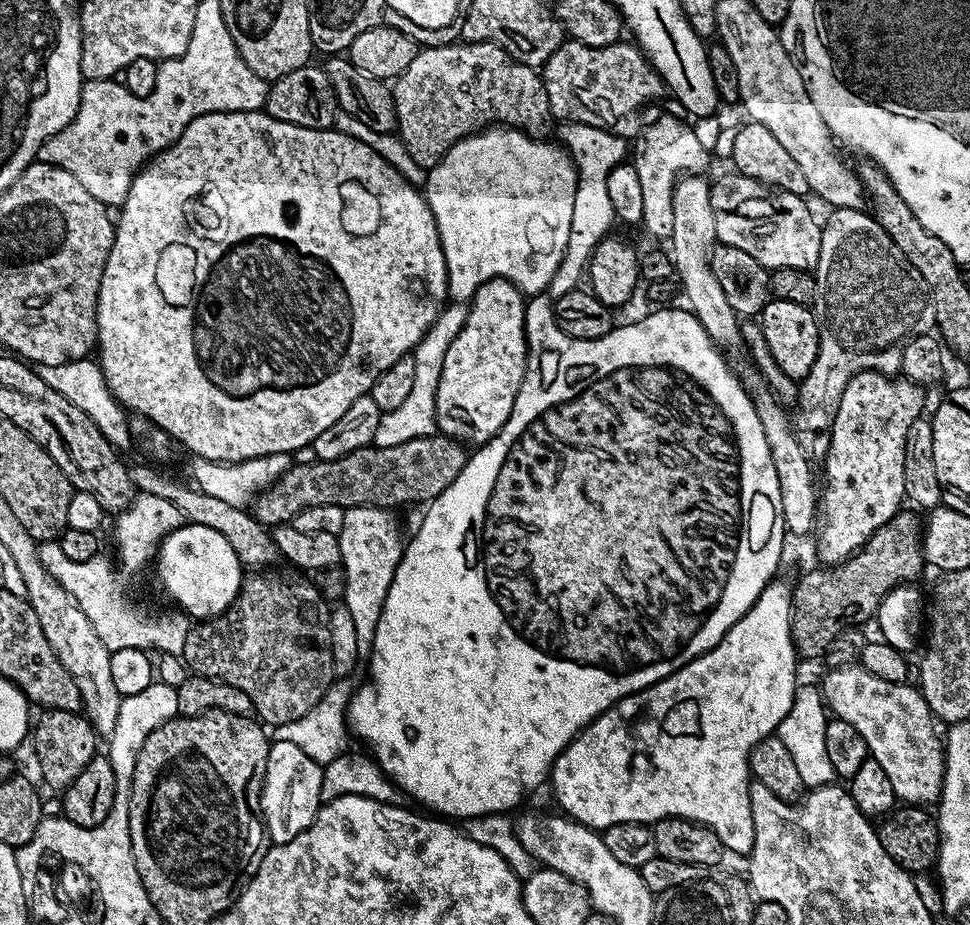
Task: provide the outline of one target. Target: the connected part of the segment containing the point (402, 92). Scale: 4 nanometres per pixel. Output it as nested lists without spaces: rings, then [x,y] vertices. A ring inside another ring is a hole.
[[[453,42],[439,44],[436,48],[421,47],[414,62],[410,62],[410,66],[396,77],[391,90],[400,141],[406,146],[410,158],[414,158],[414,162],[425,170],[431,170],[464,136],[471,136],[489,126],[497,124],[519,128],[529,134],[540,134],[550,121],[543,75],[537,69],[510,58],[506,50],[490,42]]]

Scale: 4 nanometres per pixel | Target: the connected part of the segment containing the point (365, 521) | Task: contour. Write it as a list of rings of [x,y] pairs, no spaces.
[[[358,506],[344,509],[342,530],[339,535],[340,564],[346,574],[346,590],[342,606],[350,610],[361,654],[372,651],[374,630],[378,626],[378,618],[382,618],[382,606],[386,602],[390,582],[394,582],[398,562],[404,553],[406,540],[405,537],[400,537],[400,524],[392,516],[395,515],[387,508]]]

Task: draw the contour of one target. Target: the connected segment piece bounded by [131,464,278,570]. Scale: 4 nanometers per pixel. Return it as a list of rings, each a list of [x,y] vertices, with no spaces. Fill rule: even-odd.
[[[140,464],[137,468],[131,469],[132,482],[136,485],[137,493],[145,492],[154,494],[158,498],[166,498],[166,502],[174,502],[178,510],[182,510],[185,521],[198,526],[210,526],[210,530],[218,530],[226,542],[230,542],[230,547],[234,549],[234,554],[238,554],[241,565],[248,570],[268,570],[273,567],[272,563],[278,560],[276,542],[273,533],[265,525],[257,522],[251,511],[229,506],[219,498],[212,497],[211,494],[197,490],[187,483],[179,484],[176,480],[171,480],[168,476],[163,476],[160,472],[155,472],[152,468]]]

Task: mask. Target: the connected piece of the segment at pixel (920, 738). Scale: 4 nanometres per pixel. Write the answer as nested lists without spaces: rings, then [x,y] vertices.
[[[862,666],[825,671],[823,702],[835,719],[850,722],[866,738],[871,759],[886,770],[897,801],[908,806],[932,806],[944,785],[944,742],[936,733],[938,721],[919,687],[905,682],[886,682]]]

